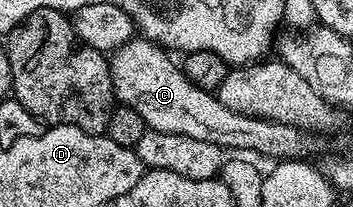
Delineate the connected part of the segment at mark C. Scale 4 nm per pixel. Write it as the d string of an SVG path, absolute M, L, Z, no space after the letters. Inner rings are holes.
M133 37L109 56L110 76L117 102L134 109L149 130L180 133L184 137L196 137L196 141L212 141L212 145L230 153L255 151L258 155L267 155L271 161L309 160L310 155L321 149L322 143L318 140L321 138L313 131L225 108L217 94L190 82L181 66L169 57L157 43L151 43L145 37Z

